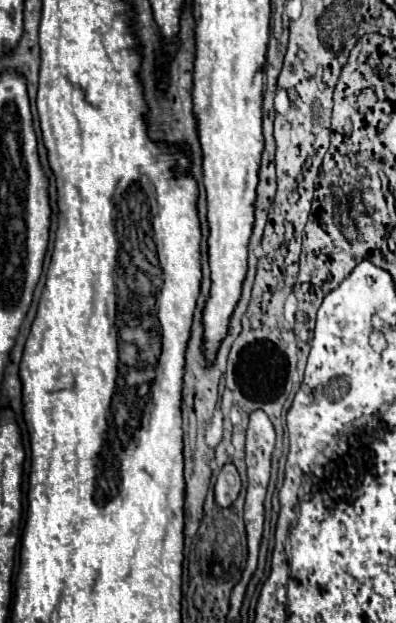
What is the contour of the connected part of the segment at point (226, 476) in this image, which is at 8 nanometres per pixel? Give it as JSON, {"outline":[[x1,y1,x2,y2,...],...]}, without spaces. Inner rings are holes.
{"outline":[[227,463,221,469,217,483,215,483,215,503,217,503,217,507,229,507,237,499,239,491,241,491,239,473,237,473,235,465]]}

